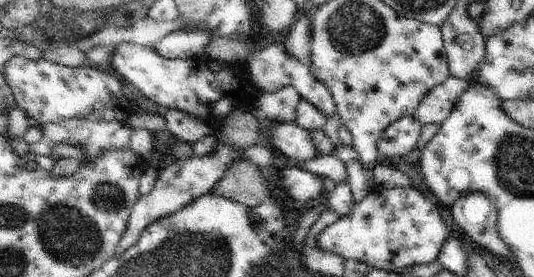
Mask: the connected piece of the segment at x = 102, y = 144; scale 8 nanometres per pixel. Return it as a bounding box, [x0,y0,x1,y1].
[44,118,130,160]

